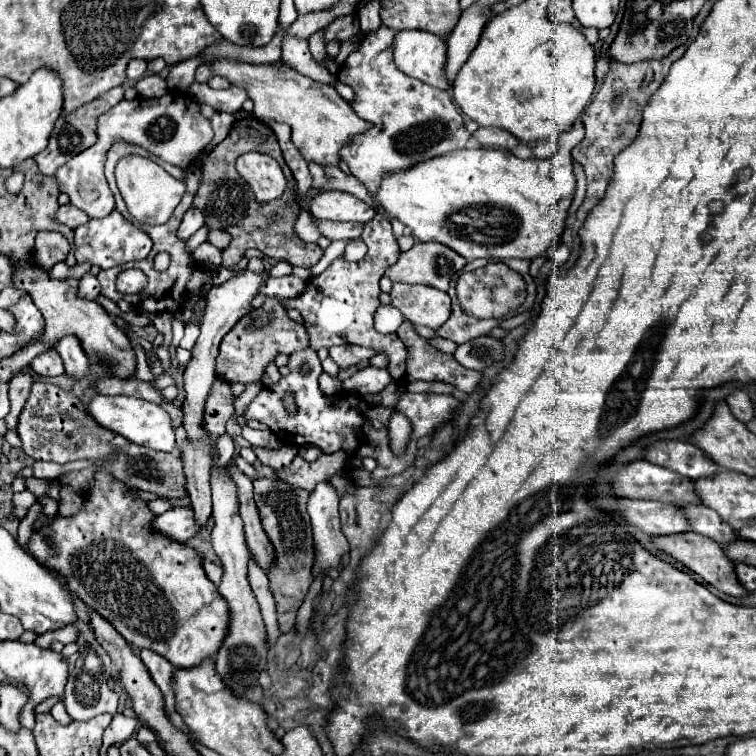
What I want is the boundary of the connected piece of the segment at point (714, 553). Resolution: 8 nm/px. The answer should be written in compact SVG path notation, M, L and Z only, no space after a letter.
M683 533L683 535L667 535L667 537L655 537L653 541L663 553L671 555L673 559L681 561L687 569L691 569L693 573L697 573L699 577L703 577L709 585L713 585L715 589L719 589L721 593L727 593L731 597L747 597L749 593L741 587L737 575L735 575L735 563L723 553L721 545L715 543L713 539L707 539L699 533Z

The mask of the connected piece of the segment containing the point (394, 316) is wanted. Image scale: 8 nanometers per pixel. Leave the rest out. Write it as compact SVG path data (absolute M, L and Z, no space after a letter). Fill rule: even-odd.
M381 305L375 313L375 329L379 333L395 333L399 329L399 325L403 323L403 315L399 309L393 309L391 305Z

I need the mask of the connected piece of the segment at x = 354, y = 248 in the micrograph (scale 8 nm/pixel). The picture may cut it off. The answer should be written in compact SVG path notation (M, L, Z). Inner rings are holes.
M353 239L345 247L345 259L347 261L359 261L365 257L365 253L367 253L367 245L361 239Z

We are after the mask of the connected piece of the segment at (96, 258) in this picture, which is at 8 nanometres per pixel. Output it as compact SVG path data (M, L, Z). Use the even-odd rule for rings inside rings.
M113 211L111 215L103 219L89 219L85 225L75 229L75 257L77 263L89 261L101 269L117 267L127 261L141 261L151 251L151 239L145 235L143 229L129 223L119 211Z

